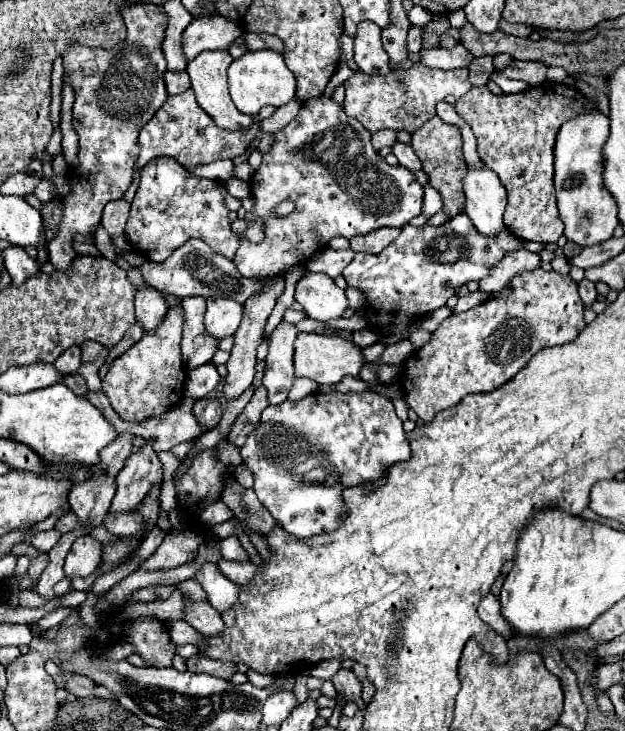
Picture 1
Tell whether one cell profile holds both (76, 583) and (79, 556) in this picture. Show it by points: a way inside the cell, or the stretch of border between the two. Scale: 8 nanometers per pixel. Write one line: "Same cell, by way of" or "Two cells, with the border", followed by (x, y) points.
Two cells, with the border (69, 579), (71, 579), (72, 577), (87, 578), (88, 576), (91, 576), (91, 574), (93, 574), (95, 571), (98, 571)

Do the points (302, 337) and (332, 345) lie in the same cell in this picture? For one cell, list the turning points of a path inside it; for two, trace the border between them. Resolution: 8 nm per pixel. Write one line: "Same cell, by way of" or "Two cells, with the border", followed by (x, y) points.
Same cell, by way of (317, 346)

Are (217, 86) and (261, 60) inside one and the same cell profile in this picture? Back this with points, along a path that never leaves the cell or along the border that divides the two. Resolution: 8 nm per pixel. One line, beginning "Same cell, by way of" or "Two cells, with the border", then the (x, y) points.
Two cells, with the border (234, 59), (233, 63), (229, 66), (228, 69), (228, 83), (231, 98), (233, 99), (235, 106), (243, 114), (249, 114), (249, 116), (253, 117)

